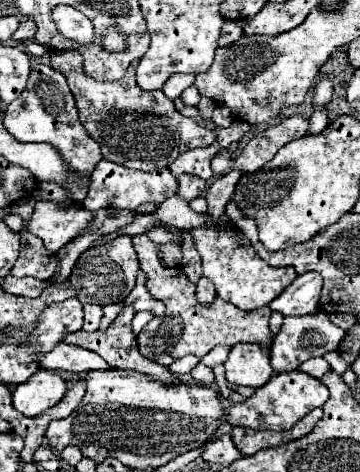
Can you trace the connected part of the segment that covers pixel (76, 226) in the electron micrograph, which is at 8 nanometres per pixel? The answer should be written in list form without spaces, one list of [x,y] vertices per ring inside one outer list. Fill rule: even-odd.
[[[37,201],[35,213],[29,221],[29,231],[43,239],[45,247],[53,253],[57,253],[65,243],[79,237],[95,219],[95,213],[87,211],[85,207],[73,203],[73,205],[59,205],[63,209],[63,215],[49,215],[49,205]]]

